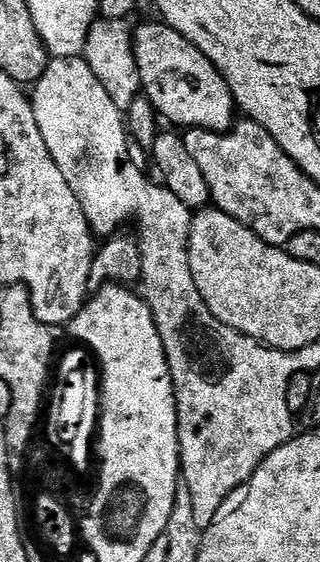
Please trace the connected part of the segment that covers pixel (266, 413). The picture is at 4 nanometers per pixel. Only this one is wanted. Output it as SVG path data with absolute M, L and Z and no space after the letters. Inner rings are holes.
M99 18L88 32L82 57L50 59L43 76L32 87L30 102L47 150L51 152L59 172L66 177L71 192L79 200L94 235L111 237L122 229L119 227L123 224L137 220L137 239L142 258L141 292L151 308L163 340L173 381L173 395L177 401L181 478L187 492L191 492L195 521L204 531L223 500L227 500L235 488L252 476L268 454L294 437L295 414L289 411L291 388L285 385L285 378L293 382L289 374L295 379L297 375L293 372L293 358L285 358L287 350L270 350L254 338L235 332L235 328L227 328L227 324L215 320L203 296L199 296L189 263L193 212L177 196L163 192L160 185L151 184L147 174L132 164L127 156L130 139L123 112L128 110L141 91L141 77L134 58L132 21L126 18L117 21Z

